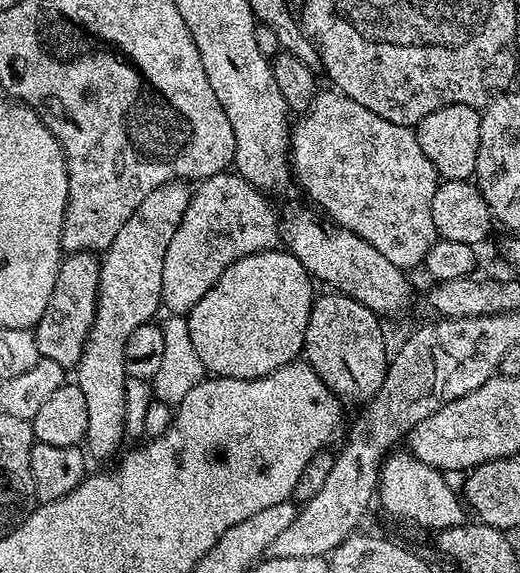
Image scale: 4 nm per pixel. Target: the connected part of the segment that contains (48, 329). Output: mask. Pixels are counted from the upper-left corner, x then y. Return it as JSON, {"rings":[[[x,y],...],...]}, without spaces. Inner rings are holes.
{"rings":[[[71,252],[63,255],[56,274],[56,286],[52,286],[52,298],[48,298],[44,314],[32,329],[41,359],[60,362],[60,366],[67,370],[78,365],[92,330],[99,282],[100,260],[95,253]]]}

